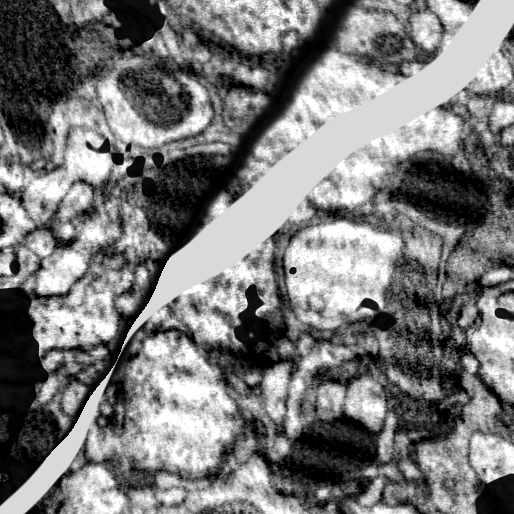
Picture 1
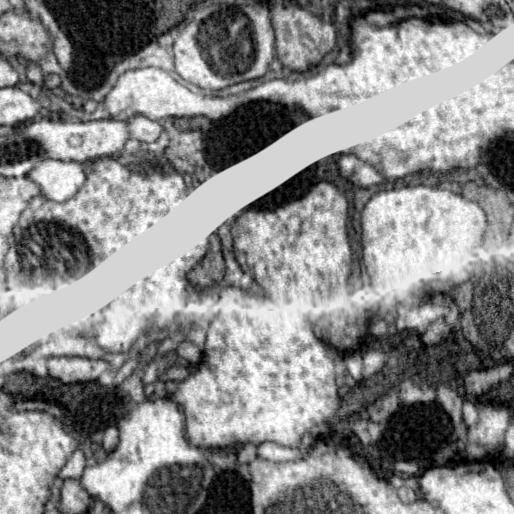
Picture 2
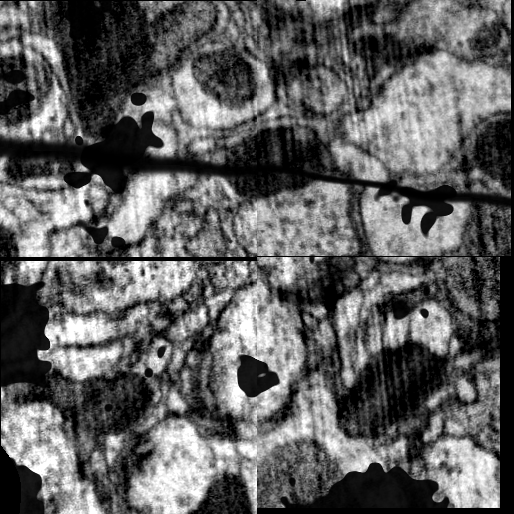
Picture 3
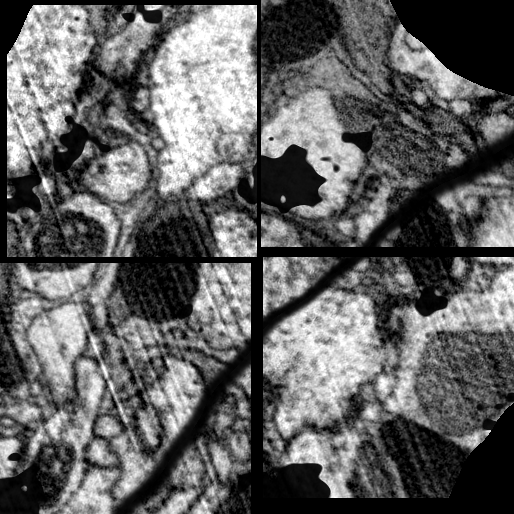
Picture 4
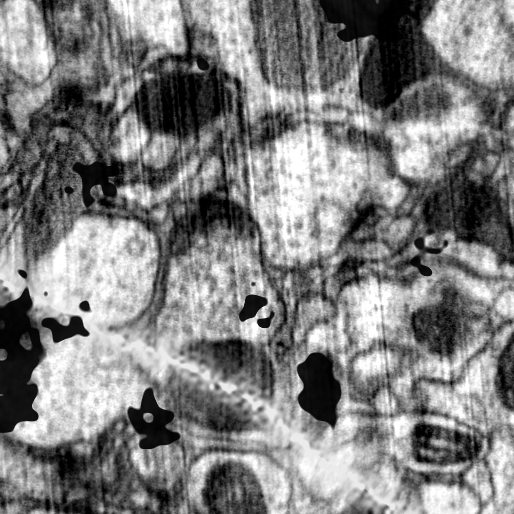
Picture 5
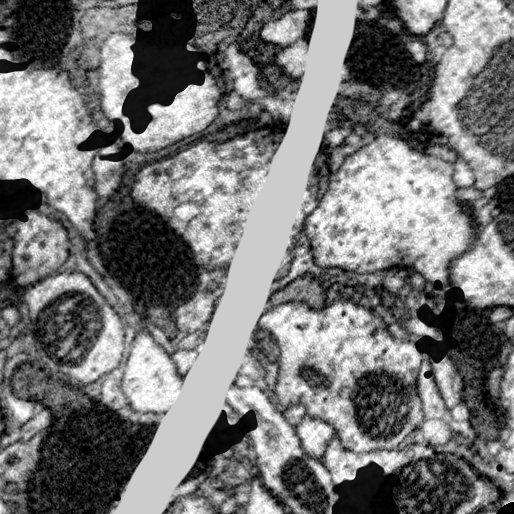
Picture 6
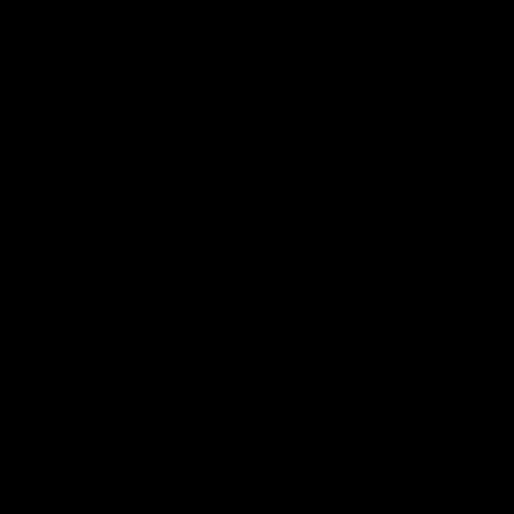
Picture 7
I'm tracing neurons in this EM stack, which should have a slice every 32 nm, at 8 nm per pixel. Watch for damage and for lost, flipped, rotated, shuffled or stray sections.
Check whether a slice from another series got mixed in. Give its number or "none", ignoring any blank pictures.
none

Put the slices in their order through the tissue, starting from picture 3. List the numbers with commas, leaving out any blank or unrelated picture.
3, 1, 5, 4, 6, 2

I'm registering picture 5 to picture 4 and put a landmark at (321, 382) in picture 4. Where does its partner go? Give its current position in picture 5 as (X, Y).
(343, 172)

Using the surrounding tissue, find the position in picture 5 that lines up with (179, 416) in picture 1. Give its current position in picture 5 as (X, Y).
(302, 186)

